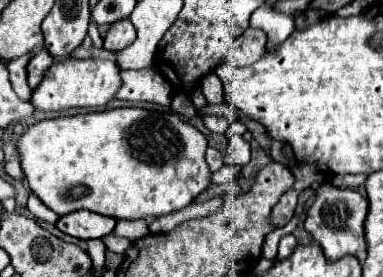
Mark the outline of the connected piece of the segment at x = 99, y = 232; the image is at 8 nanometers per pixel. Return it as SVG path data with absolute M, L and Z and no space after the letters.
M78 210L76 214L66 214L56 222L56 226L74 238L80 240L92 240L92 238L104 238L112 234L116 220L114 218L104 218L100 214L92 214L88 210Z

